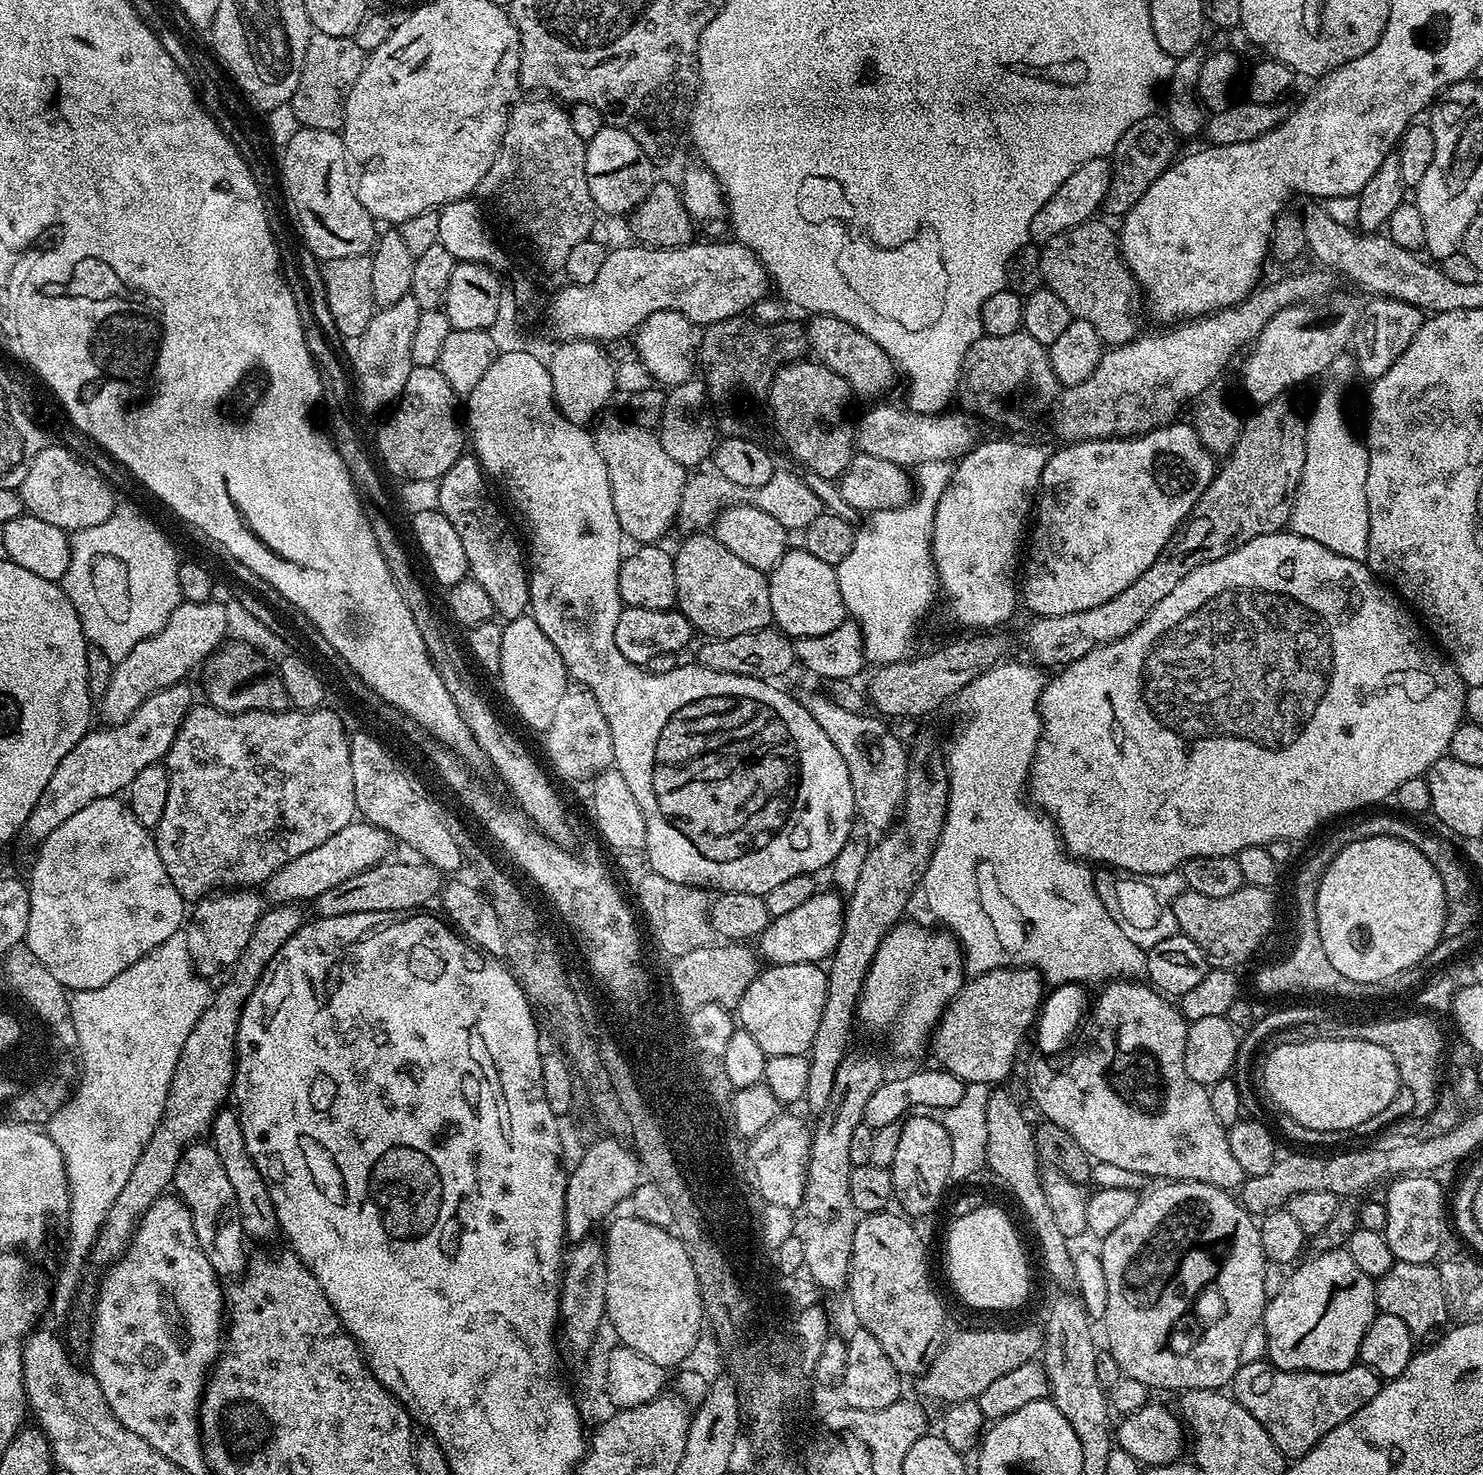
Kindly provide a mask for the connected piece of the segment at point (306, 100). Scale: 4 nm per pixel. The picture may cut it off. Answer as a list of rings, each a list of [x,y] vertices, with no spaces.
[[[313,31],[306,46],[302,74],[291,98],[291,106],[298,122],[305,128],[340,132],[344,126],[344,103],[362,74],[366,53],[351,36],[335,36]]]

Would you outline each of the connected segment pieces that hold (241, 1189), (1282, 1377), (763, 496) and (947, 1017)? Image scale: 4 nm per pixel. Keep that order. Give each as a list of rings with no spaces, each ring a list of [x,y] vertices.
[[[231,1107],[221,1108],[213,1118],[210,1143],[218,1158],[222,1158],[222,1167],[226,1169],[230,1186],[234,1186],[234,1202],[238,1202],[238,1218],[242,1222],[245,1237],[249,1241],[274,1239],[280,1232],[280,1223],[274,1214],[274,1202],[270,1202],[270,1190],[266,1190],[266,1182],[262,1174],[258,1174],[254,1158],[250,1158],[250,1150],[246,1150],[246,1138],[242,1138],[240,1117]]]
[[[1263,1359],[1250,1360],[1241,1363],[1234,1374],[1231,1395],[1262,1424],[1288,1458],[1305,1456],[1334,1426],[1358,1414],[1382,1387],[1381,1377],[1359,1362],[1341,1372],[1287,1372]]]
[[[700,470],[689,475],[684,485],[682,506],[678,517],[678,528],[681,528],[681,533],[700,534],[711,529],[720,513],[725,508],[731,508],[733,504],[753,504],[758,510],[766,510],[766,514],[770,514],[770,518],[782,522],[782,526],[789,530],[808,528],[810,522],[814,522],[814,518],[818,518],[818,514],[825,511],[824,503],[819,500],[817,494],[814,494],[805,477],[800,474],[795,476],[792,472],[777,470],[770,478],[770,482],[766,482],[766,486],[743,488],[734,486],[734,482],[730,482],[730,478],[721,476],[715,470],[704,471]]]
[[[1032,966],[999,968],[969,979],[947,1010],[940,1015],[936,1031],[930,1037],[930,1052],[936,1055],[935,1063],[941,1069],[956,1075],[964,1081],[965,1085],[970,1083],[984,1083],[989,1086],[1003,1085],[1013,1075],[1011,1072],[1016,1064],[1016,1051],[1019,1050],[1024,1035],[1027,1032],[1029,1035],[1030,1029],[1036,1024],[1045,995],[1046,981],[1043,975]]]

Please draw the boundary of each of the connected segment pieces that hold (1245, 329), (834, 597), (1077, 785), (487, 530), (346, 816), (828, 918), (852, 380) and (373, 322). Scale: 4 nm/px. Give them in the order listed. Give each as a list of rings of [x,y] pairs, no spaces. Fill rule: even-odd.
[[[1323,271],[1298,272],[1294,276],[1284,276],[1277,284],[1257,287],[1241,304],[1232,308],[1222,308],[1207,316],[1193,318],[1179,326],[1172,326],[1169,332],[1158,336],[1137,335],[1135,340],[1126,344],[1109,347],[1101,355],[1098,366],[1094,366],[1094,374],[1086,378],[1086,382],[1078,382],[1078,386],[1070,386],[1061,391],[1051,413],[1052,428],[1061,436],[1061,441],[1077,444],[1083,440],[1115,440],[1143,436],[1155,428],[1165,428],[1173,423],[1184,403],[1195,401],[1196,397],[1211,387],[1217,380],[1216,375],[1232,360],[1232,355],[1240,347],[1251,345],[1260,331],[1278,314],[1278,310],[1289,308],[1292,304],[1315,301],[1329,291],[1328,280]]]
[[[793,547],[782,558],[782,562],[778,562],[778,566],[772,569],[768,581],[768,589],[770,590],[770,610],[772,611],[775,627],[789,638],[803,638],[806,636],[817,636],[818,634],[830,634],[832,630],[838,630],[838,626],[842,626],[845,622],[846,613],[844,610],[844,603],[842,602],[842,590],[838,590],[838,578],[836,577],[835,567],[826,562],[822,562],[822,558],[814,558],[814,554],[810,554],[803,547]]]
[[[1291,530],[1254,538],[1242,546],[1238,546],[1238,550],[1234,550],[1214,562],[1206,562],[1202,566],[1190,570],[1190,574],[1186,574],[1186,578],[1182,578],[1182,582],[1178,582],[1178,586],[1174,586],[1174,590],[1170,590],[1170,594],[1166,594],[1166,598],[1162,598],[1162,602],[1158,602],[1158,606],[1154,606],[1154,610],[1150,610],[1150,614],[1144,621],[1134,630],[1130,630],[1130,634],[1090,650],[1090,654],[1078,658],[1072,664],[1064,665],[1053,675],[1056,676],[1053,680],[1051,677],[1045,683],[1040,695],[1040,722],[1042,725],[1040,745],[1036,747],[1036,753],[1032,759],[1032,769],[1028,772],[1028,795],[1040,811],[1048,813],[1056,821],[1060,838],[1064,841],[1064,847],[1067,848],[1071,856],[1075,856],[1078,860],[1091,862],[1096,866],[1107,866],[1122,872],[1133,872],[1139,876],[1157,876],[1158,874],[1177,871],[1190,858],[1235,856],[1243,848],[1249,848],[1250,846],[1262,848],[1275,840],[1300,842],[1303,836],[1310,835],[1319,824],[1326,823],[1331,816],[1340,816],[1343,812],[1352,812],[1355,808],[1364,808],[1367,804],[1376,804],[1379,800],[1386,799],[1387,796],[1388,799],[1395,797],[1398,786],[1402,786],[1402,782],[1410,782],[1410,778],[1415,776],[1424,776],[1429,766],[1438,762],[1438,758],[1446,755],[1450,746],[1450,738],[1454,738],[1454,730],[1458,730],[1458,726],[1465,719],[1464,694],[1466,685],[1464,681],[1461,680],[1460,675],[1456,673],[1456,669],[1452,667],[1451,663],[1433,647],[1429,637],[1422,631],[1421,625],[1417,623],[1414,616],[1414,621],[1412,621],[1411,615],[1413,616],[1413,613],[1377,579],[1367,563],[1354,558],[1346,558],[1342,554],[1334,554],[1334,550],[1330,550],[1310,538],[1302,538],[1298,533]]]
[[[465,454],[440,477],[438,508],[454,526],[462,547],[466,549],[466,562],[471,579],[486,590],[490,602],[494,602],[496,616],[505,621],[525,615],[530,608],[528,589],[529,569],[526,567],[526,552],[520,549],[520,540],[512,533],[504,512],[492,501],[488,493],[489,481],[475,455]]]
[[[197,703],[180,723],[178,734],[166,757],[166,767],[170,778],[170,794],[166,797],[162,822],[158,822],[154,830],[156,849],[162,858],[162,866],[166,866],[166,874],[170,874],[170,882],[174,882],[174,890],[178,890],[186,902],[199,902],[217,890],[250,890],[263,885],[282,866],[286,866],[286,862],[294,862],[294,858],[302,858],[302,854],[314,850],[314,846],[322,846],[322,842],[334,838],[342,826],[353,823],[358,816],[354,773],[350,770],[350,732],[344,729],[339,714],[331,712],[328,706],[313,708],[311,712],[223,712],[213,704]]]
[[[836,890],[816,891],[810,898],[806,898],[806,902],[802,902],[802,906],[790,910],[790,914],[782,914],[781,916],[771,917],[766,926],[766,930],[762,930],[762,934],[758,937],[758,952],[769,965],[774,964],[820,964],[827,961],[831,957],[833,950],[838,946],[838,938],[842,938],[842,926],[844,925],[844,909],[846,900],[839,891]]]
[[[812,314],[807,319],[808,348],[816,351],[819,363],[834,370],[834,374],[844,379],[855,395],[857,392],[860,396],[880,396],[891,390],[892,383],[898,377],[898,369],[886,354],[886,350],[882,350],[882,346],[866,338],[866,334],[854,330],[850,322],[842,322],[842,318]]]
[[[410,294],[398,298],[398,302],[390,306],[376,308],[370,318],[370,326],[366,326],[366,330],[362,330],[362,334],[358,334],[355,340],[351,341],[350,372],[354,377],[355,391],[356,388],[360,391],[360,404],[366,411],[376,412],[384,407],[387,409],[389,405],[400,399],[402,390],[406,386],[406,378],[410,378],[410,370],[414,366],[410,358],[410,346],[420,313],[418,302],[414,302]]]

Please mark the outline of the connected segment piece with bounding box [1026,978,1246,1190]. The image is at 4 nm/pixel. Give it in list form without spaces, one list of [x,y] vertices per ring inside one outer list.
[[[1121,978],[1109,980],[1103,985],[1100,997],[1095,997],[1094,1007],[1086,1020],[1086,1027],[1083,1029],[1084,1041],[1075,1045],[1076,1053],[1069,1058],[1065,1064],[1040,1064],[1029,1076],[1026,1076],[1026,1087],[1031,1103],[1036,1103],[1036,1108],[1041,1112],[1044,1120],[1054,1122],[1086,1150],[1093,1161],[1098,1163],[1109,1163],[1128,1171],[1137,1172],[1143,1178],[1149,1176],[1161,1176],[1159,1179],[1164,1182],[1175,1182],[1178,1180],[1193,1180],[1194,1182],[1206,1182],[1210,1186],[1218,1186],[1225,1190],[1236,1190],[1243,1185],[1246,1177],[1242,1166],[1234,1158],[1230,1151],[1230,1142],[1226,1135],[1226,1125],[1218,1122],[1218,1117],[1210,1106],[1210,1094],[1208,1088],[1203,1084],[1194,1082],[1190,1074],[1186,1074],[1186,1062],[1184,1051],[1186,1050],[1186,1038],[1188,1037],[1189,1021],[1184,1019],[1179,1007],[1169,997],[1159,993],[1155,988],[1144,982],[1137,982],[1132,978]]]

